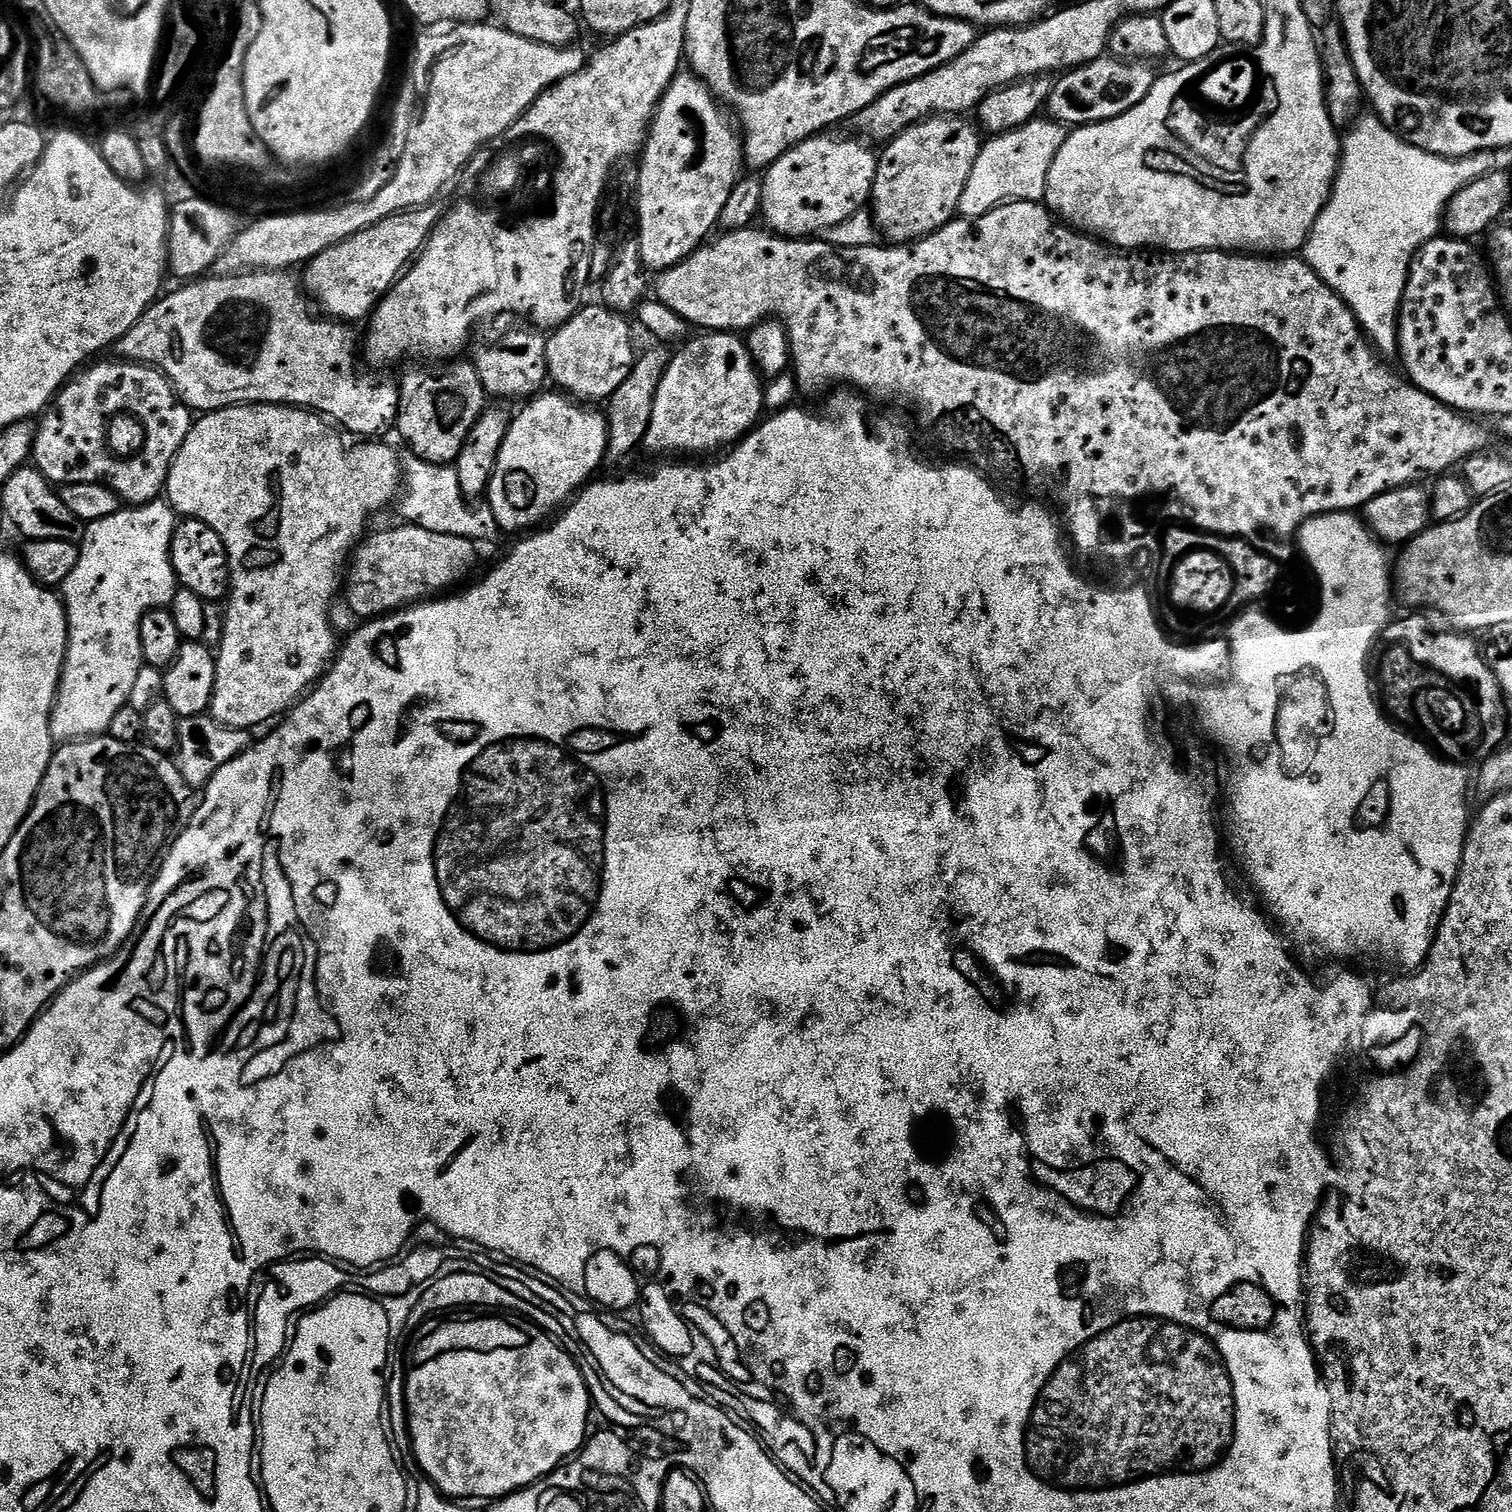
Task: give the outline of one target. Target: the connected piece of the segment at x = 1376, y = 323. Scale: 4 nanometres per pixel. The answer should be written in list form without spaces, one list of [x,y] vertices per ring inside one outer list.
[[[1375,114],[1361,115],[1347,129],[1342,140],[1336,182],[1322,214],[1318,214],[1314,222],[1302,249],[1302,256],[1316,271],[1318,278],[1322,278],[1322,282],[1326,282],[1326,286],[1330,286],[1330,290],[1337,292],[1346,306],[1350,306],[1364,335],[1377,353],[1395,353],[1400,347],[1400,310],[1404,306],[1408,271],[1412,268],[1416,253],[1441,235],[1448,204],[1454,196],[1487,172],[1497,171],[1501,167],[1500,156],[1501,153],[1496,150],[1475,152],[1473,156],[1459,158],[1435,156],[1403,140]]]

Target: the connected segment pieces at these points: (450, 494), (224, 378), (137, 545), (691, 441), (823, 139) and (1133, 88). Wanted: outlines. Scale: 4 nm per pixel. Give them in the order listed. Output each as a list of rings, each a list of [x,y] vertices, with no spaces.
[[[411,452],[401,455],[402,491],[398,500],[400,517],[405,523],[418,525],[420,529],[438,534],[453,534],[482,544],[494,544],[502,530],[491,509],[484,510],[484,518],[472,512],[467,499],[461,494],[458,474],[453,465],[436,465],[417,458]]]
[[[246,272],[243,276],[217,276],[200,278],[195,282],[185,283],[177,292],[161,295],[155,304],[144,311],[142,318],[121,340],[116,341],[114,352],[119,359],[130,360],[137,364],[147,364],[150,368],[158,368],[168,375],[172,387],[176,389],[176,395],[197,413],[216,412],[220,408],[234,408],[237,404],[283,404],[294,408],[311,410],[317,414],[323,414],[329,421],[335,422],[345,433],[353,432],[356,438],[380,438],[383,432],[395,427],[399,408],[399,387],[392,381],[379,380],[376,376],[363,376],[356,365],[356,352],[358,356],[358,336],[351,332],[349,325],[337,322],[323,315],[315,316],[312,313],[313,305],[306,299],[302,291],[302,284],[295,275],[283,272]]]
[[[159,498],[150,501],[149,504],[121,507],[119,512],[110,514],[110,518],[98,518],[98,522],[85,527],[82,539],[79,541],[80,557],[78,558],[78,566],[74,566],[70,578],[66,578],[66,582],[61,584],[58,589],[59,595],[64,601],[64,612],[68,615],[68,649],[64,659],[64,669],[60,675],[60,685],[56,691],[56,704],[52,708],[53,741],[71,742],[107,733],[114,714],[118,714],[118,710],[129,707],[131,690],[133,690],[135,682],[138,680],[141,668],[145,666],[144,655],[142,654],[142,638],[140,637],[142,618],[155,608],[168,608],[178,591],[176,571],[172,565],[172,539],[174,538],[177,523],[178,517],[172,505],[168,503],[167,499]]]
[[[713,331],[691,340],[679,349],[677,356],[675,353],[669,359],[666,374],[658,386],[650,430],[646,430],[643,443],[643,447],[652,452],[727,449],[739,444],[765,415],[766,384],[756,369],[747,343],[731,332]]]
[[[817,134],[811,136],[809,140],[804,140],[800,144],[795,144],[786,154],[782,154],[782,158],[778,158],[763,173],[762,179],[764,186],[762,188],[762,204],[760,206],[760,216],[765,220],[767,227],[771,229],[775,235],[785,238],[812,238],[817,234],[827,233],[829,228],[838,226],[838,222],[846,222],[846,218],[850,218],[854,213],[861,211],[872,199],[872,187],[874,186],[874,178],[876,177],[876,161],[877,153],[871,152],[867,148],[867,143],[859,144],[856,140],[839,140],[836,136],[828,136],[832,134]]]
[[[1101,58],[1085,64],[1082,68],[1071,69],[1053,83],[1046,105],[1047,115],[1065,126],[1101,124],[1103,120],[1118,118],[1122,114],[1126,114],[1126,110],[1134,110],[1134,106],[1138,106],[1138,102],[1142,102],[1142,98],[1146,98],[1146,94],[1150,94],[1150,90],[1156,85],[1158,79],[1158,72],[1152,68],[1155,67],[1148,62]]]

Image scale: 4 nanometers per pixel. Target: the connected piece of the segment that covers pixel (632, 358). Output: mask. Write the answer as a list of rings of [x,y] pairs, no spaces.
[[[602,304],[581,307],[565,324],[561,324],[549,336],[546,360],[549,379],[556,382],[561,391],[569,392],[571,397],[584,404],[606,402],[622,383],[630,376],[636,364],[637,351],[634,350],[632,330],[621,313],[612,312]]]

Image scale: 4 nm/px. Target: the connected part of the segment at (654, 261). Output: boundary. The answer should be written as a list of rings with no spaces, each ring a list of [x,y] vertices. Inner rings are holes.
[[[688,70],[681,71],[672,79],[672,85],[660,100],[648,130],[648,139],[644,141],[644,160],[639,161],[638,243],[644,267],[653,273],[659,274],[680,264],[709,239],[708,231],[719,225],[722,206],[726,206],[730,190],[734,190],[736,181],[741,179],[740,164],[742,168],[745,163],[742,136],[731,119],[733,117],[725,111],[721,101]]]

